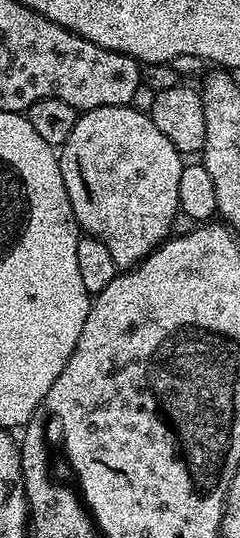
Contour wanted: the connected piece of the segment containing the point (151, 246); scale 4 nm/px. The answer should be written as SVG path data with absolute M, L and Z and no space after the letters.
M131 106L81 111L58 155L76 223L110 250L117 269L135 268L169 239L174 218L181 212L178 181L186 160L154 126L149 113Z

